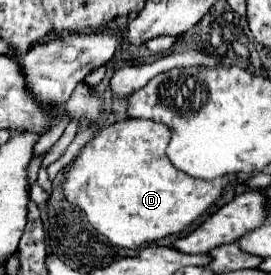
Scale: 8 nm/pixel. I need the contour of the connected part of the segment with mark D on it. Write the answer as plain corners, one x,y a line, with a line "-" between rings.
126,119
120,123
112,123
92,141
88,141
88,145
74,161
72,169
66,173
66,199
78,205
86,213
90,225
114,245
118,245
118,241
122,245
122,239
162,239
174,233
182,233
210,209
210,205
226,191
230,183
236,183
234,175
230,175
228,181
226,177
204,181
186,175
180,169
174,169
174,165
170,165
170,159
166,157
166,145
170,143
170,137
172,133
168,125
150,119

